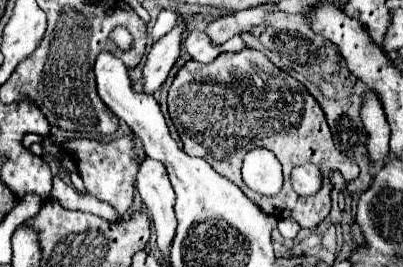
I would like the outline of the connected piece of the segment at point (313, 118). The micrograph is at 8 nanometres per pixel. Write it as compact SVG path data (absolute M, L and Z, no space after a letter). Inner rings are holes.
M245 47L237 53L223 53L209 65L187 61L173 79L167 107L183 141L183 151L191 157L207 159L207 163L217 169L219 175L241 187L241 191L245 191L255 205L275 219L293 217L303 229L311 229L319 225L331 211L331 179L323 181L323 187L317 195L299 197L291 189L289 181L289 173L295 165L319 163L323 177L331 177L331 171L339 171L345 181L359 177L357 163L337 151L325 121L325 113L317 101L297 79L277 69L263 53L255 49ZM253 147L269 149L283 165L283 189L273 197L251 191L241 179L243 157Z

